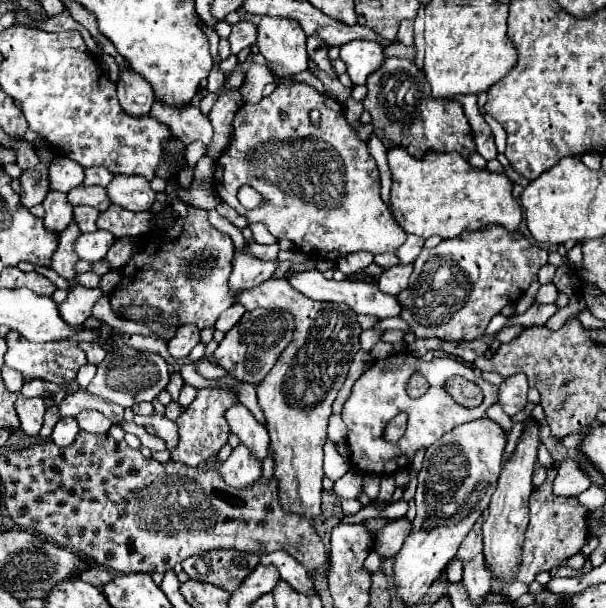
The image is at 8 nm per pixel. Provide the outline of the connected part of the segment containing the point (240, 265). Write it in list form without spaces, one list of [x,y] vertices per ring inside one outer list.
[[[246,246],[244,250],[234,250],[232,258],[232,274],[230,274],[230,292],[236,296],[240,288],[252,288],[268,280],[274,270],[276,262],[262,262],[258,260],[250,248]]]

